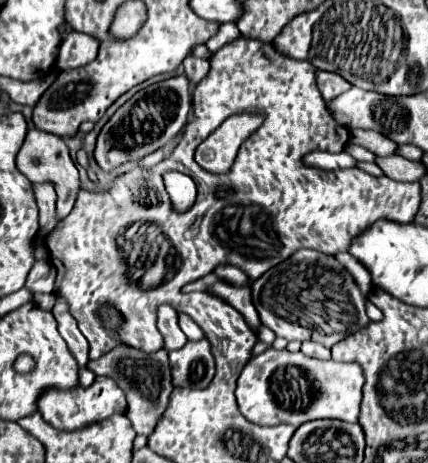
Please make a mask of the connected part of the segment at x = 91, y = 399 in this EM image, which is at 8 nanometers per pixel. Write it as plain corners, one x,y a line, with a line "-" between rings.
96,377
92,387
76,387
74,391
50,391
42,395
42,405
38,405
40,415
44,417
46,423
50,423
56,429
66,429
66,431
76,431
84,429
92,423
104,421
114,413
126,413
126,399
124,391
114,383
110,377

